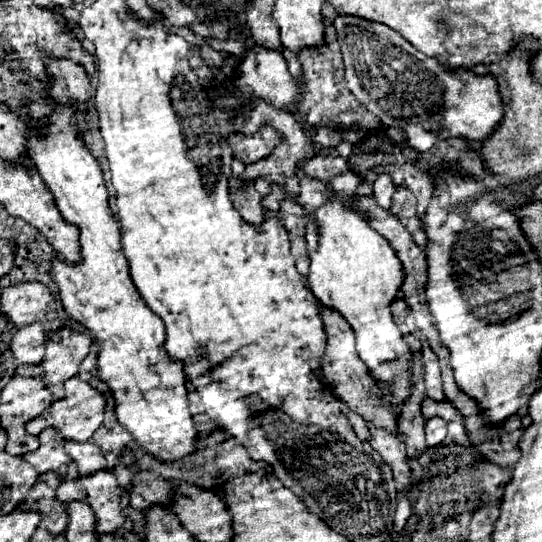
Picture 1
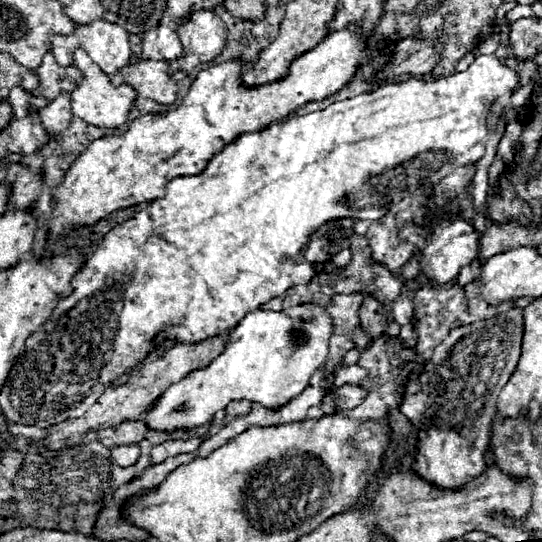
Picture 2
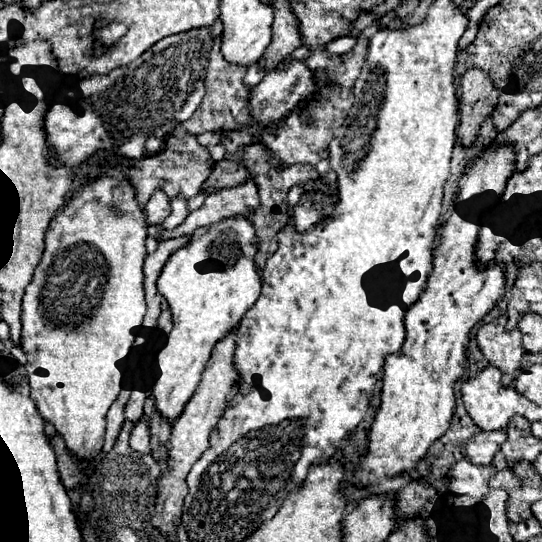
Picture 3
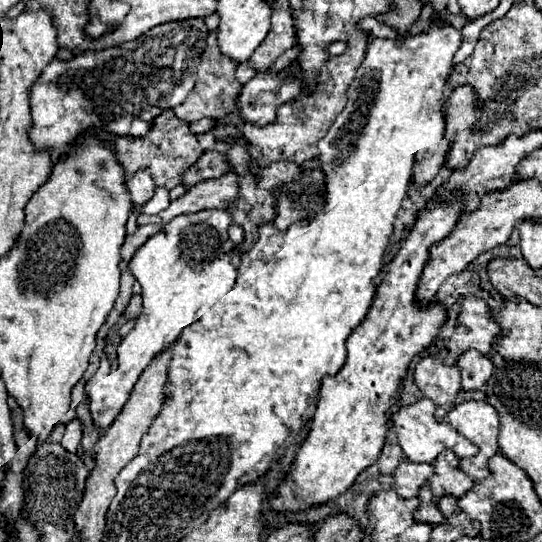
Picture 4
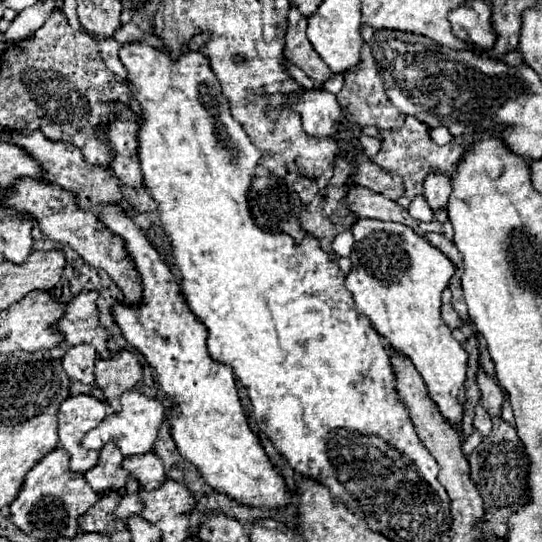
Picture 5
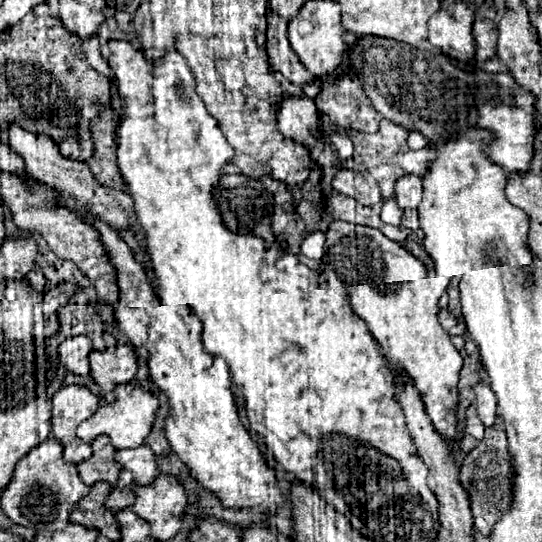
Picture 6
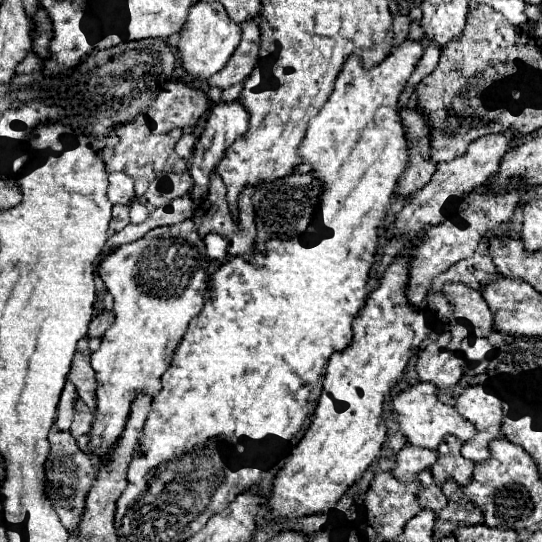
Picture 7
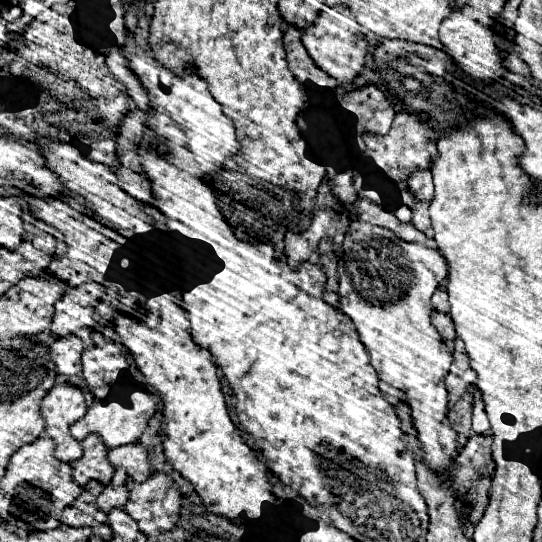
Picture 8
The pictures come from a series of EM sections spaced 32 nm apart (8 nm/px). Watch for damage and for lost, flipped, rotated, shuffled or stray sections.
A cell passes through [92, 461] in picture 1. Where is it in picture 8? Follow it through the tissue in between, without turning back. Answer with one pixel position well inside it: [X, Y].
[134, 458]

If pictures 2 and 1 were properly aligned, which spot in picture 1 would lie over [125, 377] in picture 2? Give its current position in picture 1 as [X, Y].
[358, 420]

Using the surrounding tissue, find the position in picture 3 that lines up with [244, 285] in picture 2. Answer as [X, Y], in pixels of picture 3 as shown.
[286, 293]

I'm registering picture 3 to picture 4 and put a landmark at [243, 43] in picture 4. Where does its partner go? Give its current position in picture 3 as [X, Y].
[246, 51]

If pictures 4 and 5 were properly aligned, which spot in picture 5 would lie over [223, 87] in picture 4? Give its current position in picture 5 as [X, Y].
[354, 95]

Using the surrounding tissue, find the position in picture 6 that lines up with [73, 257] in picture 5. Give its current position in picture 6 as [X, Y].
[44, 249]

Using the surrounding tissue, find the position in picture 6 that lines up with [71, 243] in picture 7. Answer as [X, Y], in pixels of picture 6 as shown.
[457, 243]

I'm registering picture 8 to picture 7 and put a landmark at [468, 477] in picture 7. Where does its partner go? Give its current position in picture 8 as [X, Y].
[73, 477]

